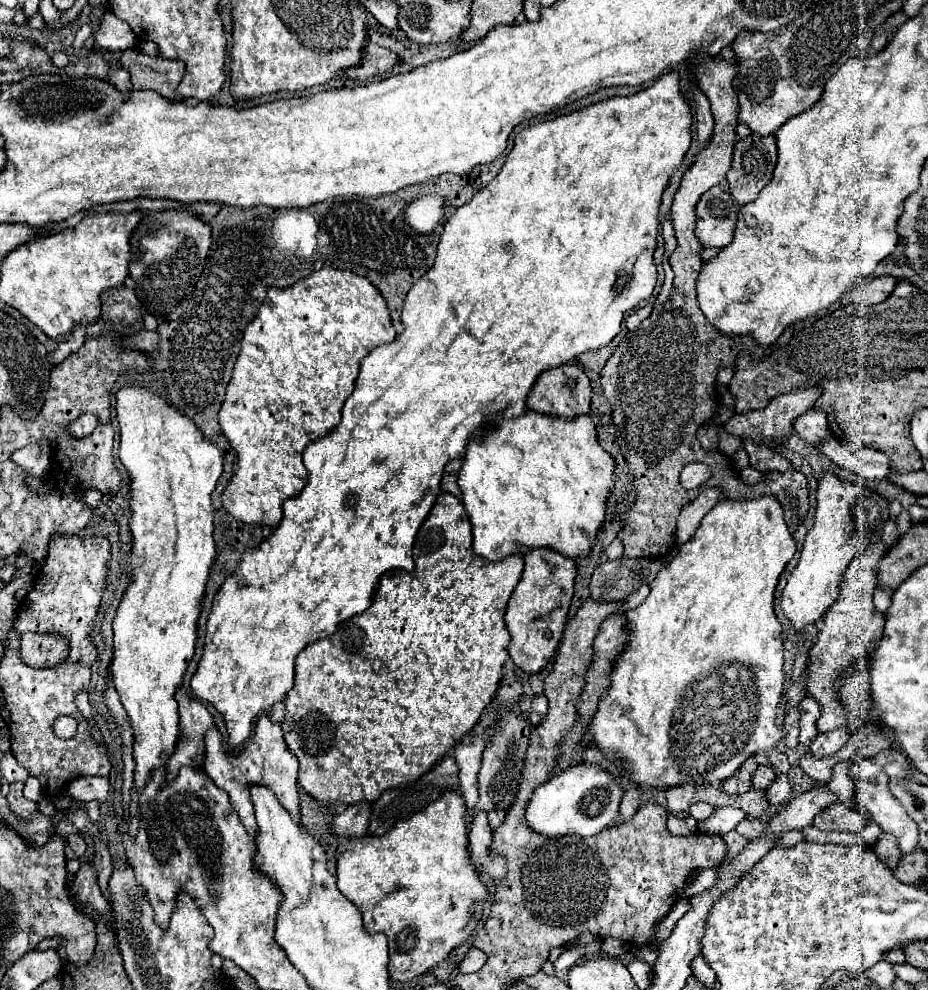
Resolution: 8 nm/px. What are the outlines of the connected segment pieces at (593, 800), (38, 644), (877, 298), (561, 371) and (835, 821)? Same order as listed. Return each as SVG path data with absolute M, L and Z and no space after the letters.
M580 763L560 771L534 789L534 795L526 807L526 821L532 831L544 837L590 837L600 833L612 819L616 819L622 793L622 783L612 773L604 771L604 767L596 763Z
M28 633L22 639L22 659L36 669L68 661L70 641L58 633Z
M880 275L876 279L872 279L870 283L858 285L856 289L852 289L850 299L854 303L860 303L860 305L876 305L876 303L882 303L894 291L896 283L898 283L896 277L892 277L892 275Z
M570 361L570 363L564 363L560 367L552 367L552 369L540 373L532 391L528 393L526 405L530 409L536 409L536 411L548 413L548 415L576 417L580 413L588 413L590 397L592 397L592 387L590 387L590 379L584 373L584 367L578 365L576 361Z
M832 803L814 817L814 825L822 831L848 831L856 833L864 827L864 819L856 809L848 809L842 803Z

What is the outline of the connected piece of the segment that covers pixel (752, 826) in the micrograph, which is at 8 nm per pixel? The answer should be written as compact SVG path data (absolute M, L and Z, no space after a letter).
M744 819L742 823L738 823L736 831L748 841L758 841L766 833L766 823L762 823L760 819Z

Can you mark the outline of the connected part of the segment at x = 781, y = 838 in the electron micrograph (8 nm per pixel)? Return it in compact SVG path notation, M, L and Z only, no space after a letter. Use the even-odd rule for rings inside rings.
M784 831L778 835L778 847L792 847L804 839L802 831Z

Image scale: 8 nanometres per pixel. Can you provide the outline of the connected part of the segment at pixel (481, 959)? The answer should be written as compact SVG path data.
M470 947L466 957L460 961L458 969L462 973L476 973L476 971L480 971L484 967L484 963L486 963L486 953L476 949L476 947Z

